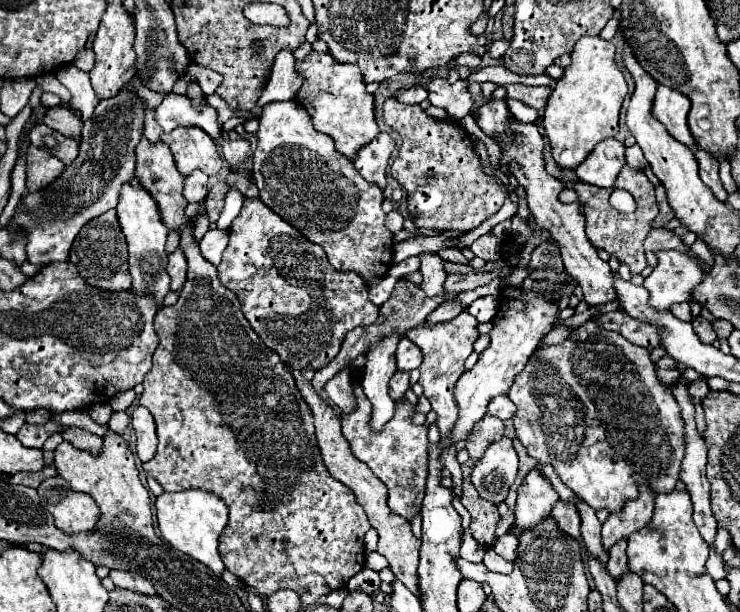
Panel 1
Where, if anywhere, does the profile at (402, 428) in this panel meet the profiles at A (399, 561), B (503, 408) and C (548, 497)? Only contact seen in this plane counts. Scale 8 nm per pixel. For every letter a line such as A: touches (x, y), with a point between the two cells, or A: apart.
A: touches (371, 471)
B: apart
C: apart

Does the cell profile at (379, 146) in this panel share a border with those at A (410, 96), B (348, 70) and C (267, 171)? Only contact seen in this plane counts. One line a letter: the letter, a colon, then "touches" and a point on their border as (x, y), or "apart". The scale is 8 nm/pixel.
A: apart
B: touches (365, 144)
C: touches (365, 177)

